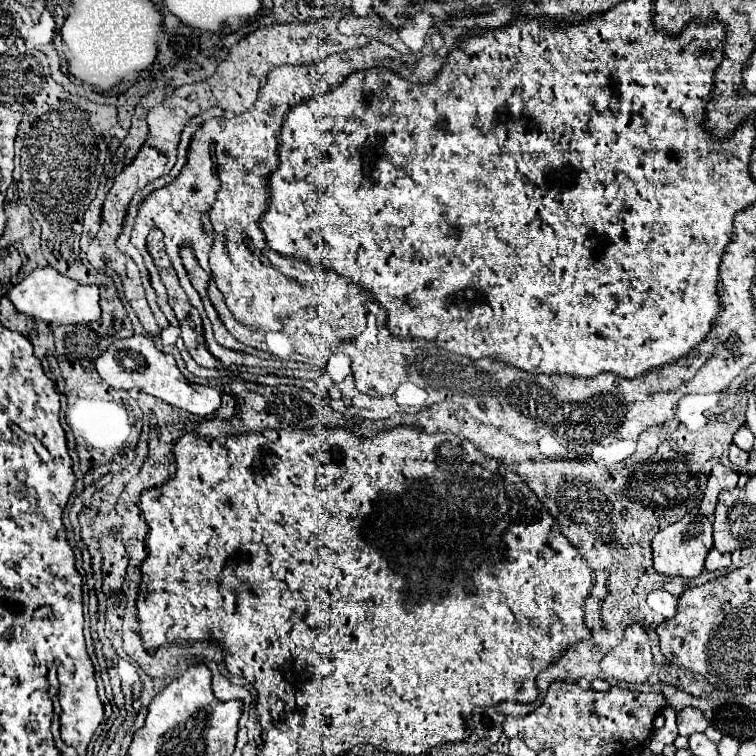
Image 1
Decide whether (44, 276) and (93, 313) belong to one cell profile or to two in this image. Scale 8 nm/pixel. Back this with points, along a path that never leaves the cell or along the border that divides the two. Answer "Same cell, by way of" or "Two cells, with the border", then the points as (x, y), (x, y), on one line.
Same cell, by way of (77, 312)

